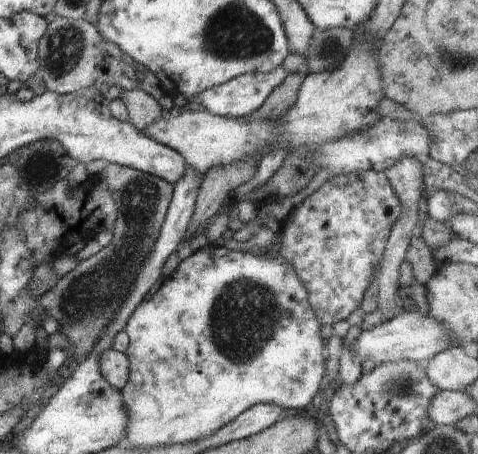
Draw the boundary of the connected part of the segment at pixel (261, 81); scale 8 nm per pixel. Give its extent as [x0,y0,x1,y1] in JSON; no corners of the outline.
[195,67,288,118]

